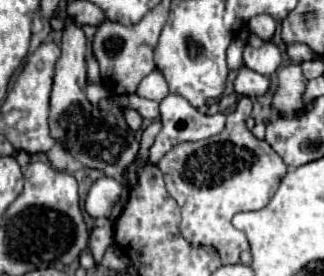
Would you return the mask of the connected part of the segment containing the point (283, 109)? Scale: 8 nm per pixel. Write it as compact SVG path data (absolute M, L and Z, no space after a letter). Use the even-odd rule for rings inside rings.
M290 63L282 67L278 75L278 91L272 101L272 109L282 117L294 117L302 109L302 91L308 79L302 75L300 63Z

